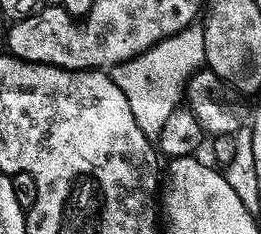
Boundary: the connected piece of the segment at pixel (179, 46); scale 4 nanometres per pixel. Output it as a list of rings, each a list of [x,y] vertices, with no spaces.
[[[194,24],[159,40],[139,57],[129,58],[112,67],[112,80],[119,84],[119,92],[127,96],[127,104],[131,104],[131,116],[135,116],[151,140],[159,136],[163,120],[167,120],[167,116],[171,116],[171,112],[182,105],[189,77],[202,69],[204,61],[203,25]]]

